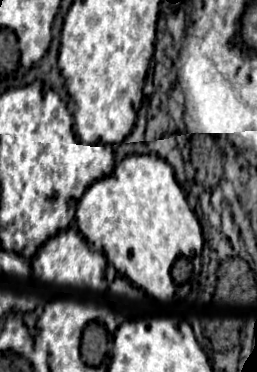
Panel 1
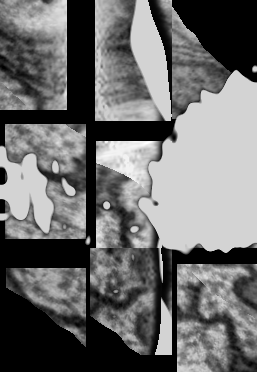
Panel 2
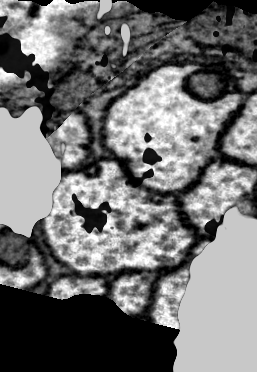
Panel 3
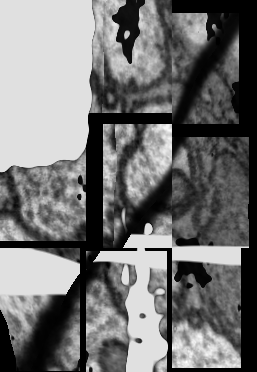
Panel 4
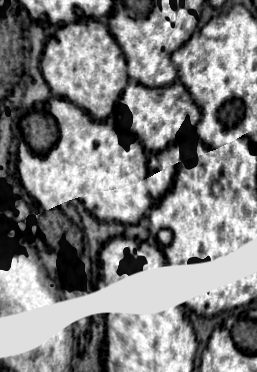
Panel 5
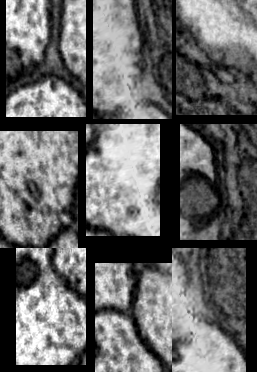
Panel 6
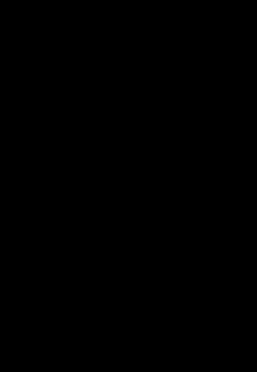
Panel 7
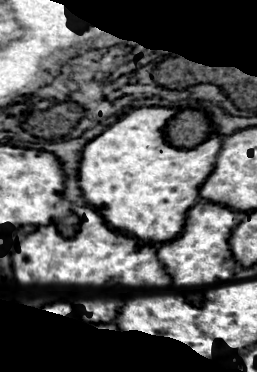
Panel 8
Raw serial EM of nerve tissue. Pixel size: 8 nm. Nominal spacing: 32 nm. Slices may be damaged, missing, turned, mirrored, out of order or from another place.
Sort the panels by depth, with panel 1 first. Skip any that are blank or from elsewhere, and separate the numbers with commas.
1, 2, 3, 4, 5, 6, 8

